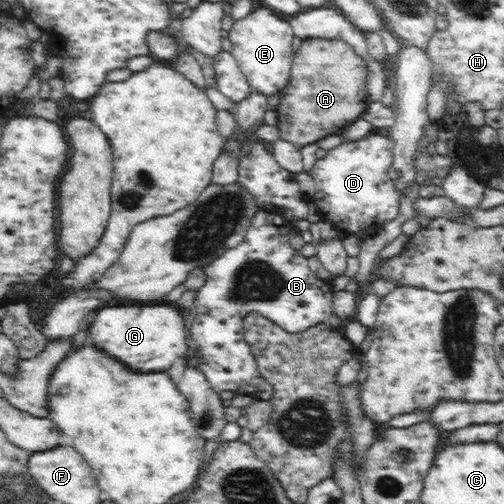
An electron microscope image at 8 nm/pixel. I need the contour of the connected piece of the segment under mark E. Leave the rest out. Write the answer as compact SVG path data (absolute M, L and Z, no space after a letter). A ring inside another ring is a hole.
M258 6L250 14L234 19L232 28L225 33L232 43L231 53L237 60L252 90L268 96L272 92L282 91L291 77L294 48L292 41L295 35L290 23L278 16L268 6Z

